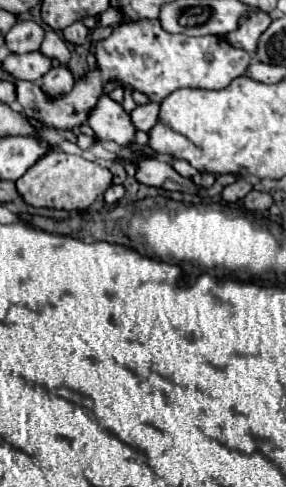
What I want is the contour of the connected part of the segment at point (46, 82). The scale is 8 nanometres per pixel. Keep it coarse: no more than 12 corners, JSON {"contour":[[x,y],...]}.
{"contour":[[67,65],[51,69],[41,79],[51,97],[69,93],[75,77]]}

